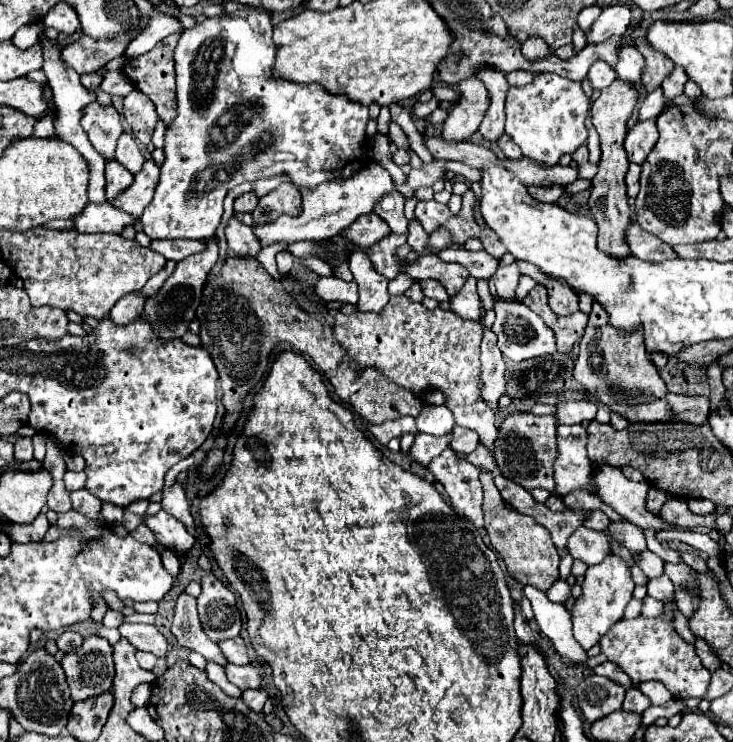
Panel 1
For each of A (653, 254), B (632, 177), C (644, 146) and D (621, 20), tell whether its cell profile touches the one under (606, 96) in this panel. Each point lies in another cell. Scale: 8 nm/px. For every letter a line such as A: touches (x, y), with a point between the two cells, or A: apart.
A: touches (626, 240)
B: touches (625, 181)
C: touches (624, 147)
D: apart

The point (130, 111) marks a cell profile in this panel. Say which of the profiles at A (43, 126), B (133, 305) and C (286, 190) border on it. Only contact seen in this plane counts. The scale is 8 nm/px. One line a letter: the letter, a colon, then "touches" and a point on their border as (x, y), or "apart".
A: apart
B: apart
C: apart

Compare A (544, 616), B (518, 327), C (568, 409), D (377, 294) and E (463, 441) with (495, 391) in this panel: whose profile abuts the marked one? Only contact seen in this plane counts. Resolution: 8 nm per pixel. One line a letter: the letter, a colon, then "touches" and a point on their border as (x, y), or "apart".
A: apart
B: touches (496, 341)
C: apart
D: apart
E: apart

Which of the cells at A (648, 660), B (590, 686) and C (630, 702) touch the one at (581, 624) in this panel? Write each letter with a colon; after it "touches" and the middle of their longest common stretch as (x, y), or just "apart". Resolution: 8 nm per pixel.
A: touches (609, 628)
B: apart
C: apart

